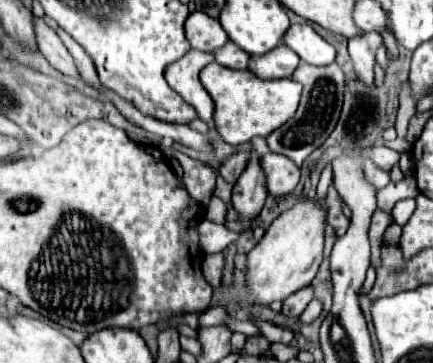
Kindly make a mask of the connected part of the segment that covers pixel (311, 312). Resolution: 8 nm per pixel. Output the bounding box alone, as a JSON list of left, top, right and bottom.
[300,299,322,323]

